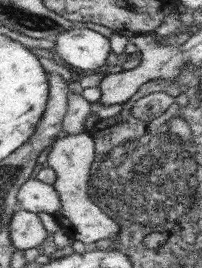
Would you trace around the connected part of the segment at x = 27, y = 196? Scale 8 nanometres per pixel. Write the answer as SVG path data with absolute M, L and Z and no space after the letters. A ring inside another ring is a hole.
M37 177L22 186L19 193L22 209L34 213L57 213L62 209L63 201L55 185L44 183Z

